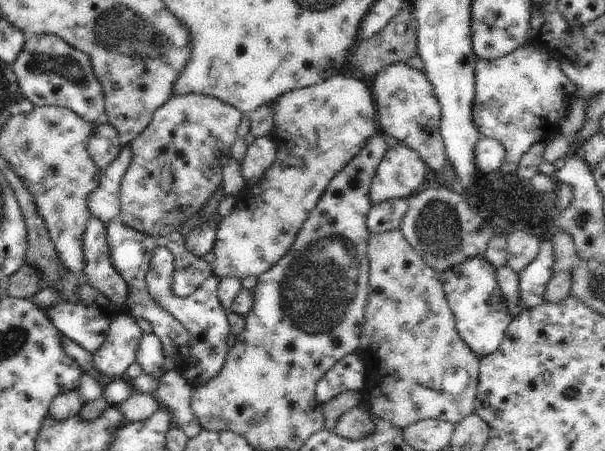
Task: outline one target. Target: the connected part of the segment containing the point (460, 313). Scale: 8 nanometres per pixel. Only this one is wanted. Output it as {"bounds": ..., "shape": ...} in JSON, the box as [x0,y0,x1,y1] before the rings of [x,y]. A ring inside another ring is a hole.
{"bounds":[439,256,512,359],"shape":[[[475,256],[443,272],[439,280],[445,293],[445,300],[455,315],[456,329],[461,338],[475,352],[477,358],[484,359],[493,354],[501,346],[505,331],[512,321],[505,308],[505,300],[501,296],[495,268],[484,256]]]}

